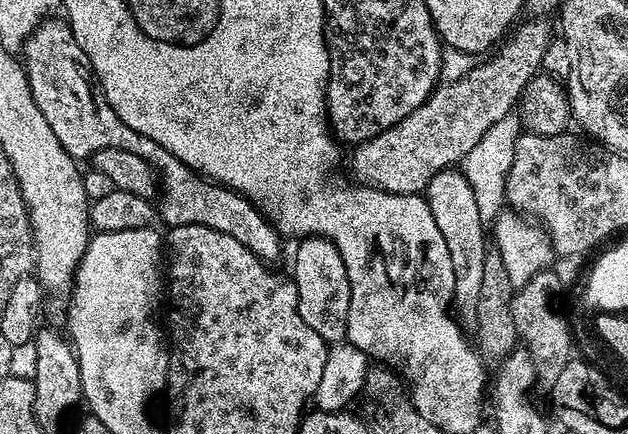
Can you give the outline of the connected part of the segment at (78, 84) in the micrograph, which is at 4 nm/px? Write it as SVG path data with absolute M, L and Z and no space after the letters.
M46 17L42 19L41 24L33 31L33 34L25 40L23 48L23 66L29 84L31 93L35 97L35 105L39 105L39 110L43 117L47 117L47 125L55 129L55 137L59 137L59 145L67 149L67 153L73 159L78 161L88 160L99 149L127 149L127 153L135 153L135 157L143 157L153 166L159 180L159 219L166 223L166 228L179 227L181 225L207 225L211 229L219 229L241 245L247 245L255 257L259 257L264 263L273 265L276 261L273 257L273 235L241 235L241 201L243 196L238 191L233 191L229 187L222 187L220 183L214 183L192 171L179 157L167 153L163 145L155 145L151 137L143 137L143 133L135 133L131 125L123 125L123 121L111 109L111 105L105 99L105 94L95 82L95 76L91 69L91 61L87 61L87 53L79 49L79 41L71 33L68 22L64 18Z

